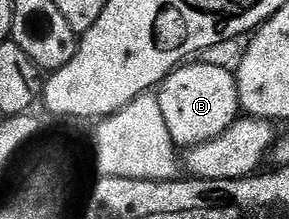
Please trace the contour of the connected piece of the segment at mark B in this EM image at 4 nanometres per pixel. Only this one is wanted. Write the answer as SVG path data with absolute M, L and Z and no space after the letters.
M194 60L173 70L157 87L160 112L164 116L164 124L168 124L168 132L175 146L199 146L220 136L220 132L238 121L238 79L233 69L226 69L225 65Z

